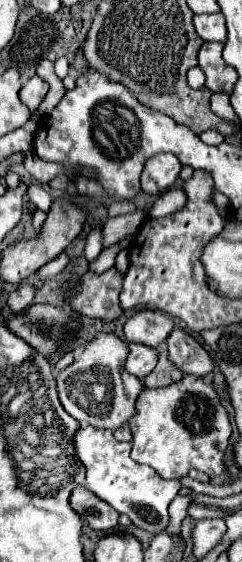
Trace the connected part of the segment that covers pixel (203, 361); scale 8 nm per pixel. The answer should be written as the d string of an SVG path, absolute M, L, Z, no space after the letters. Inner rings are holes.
M175 329L167 339L169 361L173 361L183 373L205 377L213 371L209 353L187 331Z

